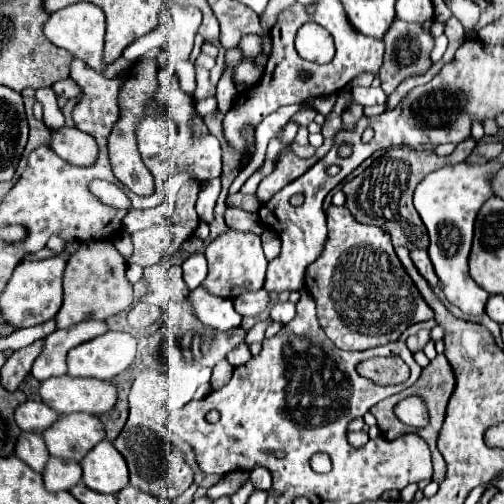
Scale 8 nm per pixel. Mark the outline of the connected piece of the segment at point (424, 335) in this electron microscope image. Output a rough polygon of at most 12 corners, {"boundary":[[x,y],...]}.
{"boundary":[[419,330],[407,338],[413,354],[423,350],[429,342],[429,330]]}

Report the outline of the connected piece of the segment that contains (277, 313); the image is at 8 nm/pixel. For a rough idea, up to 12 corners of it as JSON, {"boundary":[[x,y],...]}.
{"boundary":[[293,302],[275,304],[271,318],[287,324],[295,316]]}

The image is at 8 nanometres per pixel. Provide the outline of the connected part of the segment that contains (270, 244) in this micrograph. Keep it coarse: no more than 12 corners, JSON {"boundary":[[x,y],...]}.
{"boundary":[[273,230],[261,234],[267,260],[279,254],[279,236]]}

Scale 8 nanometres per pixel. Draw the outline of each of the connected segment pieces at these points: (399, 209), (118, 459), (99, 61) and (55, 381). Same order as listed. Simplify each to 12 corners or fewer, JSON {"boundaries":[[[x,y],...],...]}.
{"boundaries":[[[409,146],[385,150],[351,184],[345,206],[385,228],[393,246],[427,248],[413,192],[429,172],[463,162]],[[101,440],[83,460],[83,482],[101,494],[129,484],[123,456]],[[77,2],[49,16],[45,36],[97,72],[105,14]],[[71,378],[41,382],[43,402],[61,416],[101,416],[117,402],[111,382]]]}

